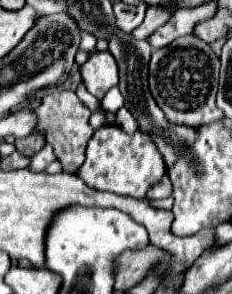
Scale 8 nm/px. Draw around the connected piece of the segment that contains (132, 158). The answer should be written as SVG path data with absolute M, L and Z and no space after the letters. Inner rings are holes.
M105 124L91 136L85 152L85 162L83 166L79 166L77 176L83 178L83 182L95 190L145 198L147 190L155 186L165 172L167 168L163 156L147 132L135 130L135 134L127 134L117 124Z

